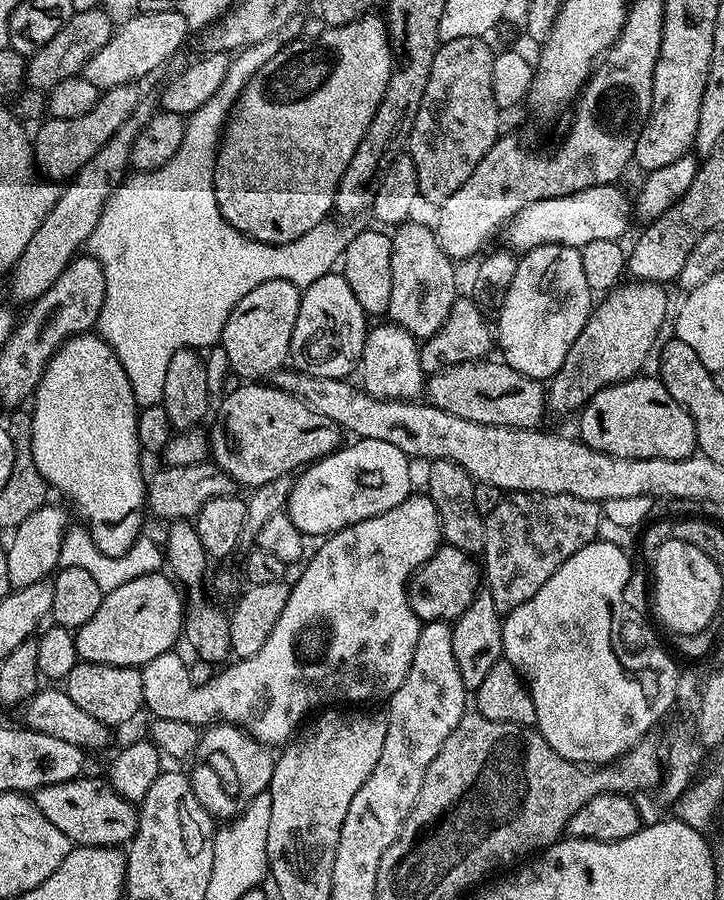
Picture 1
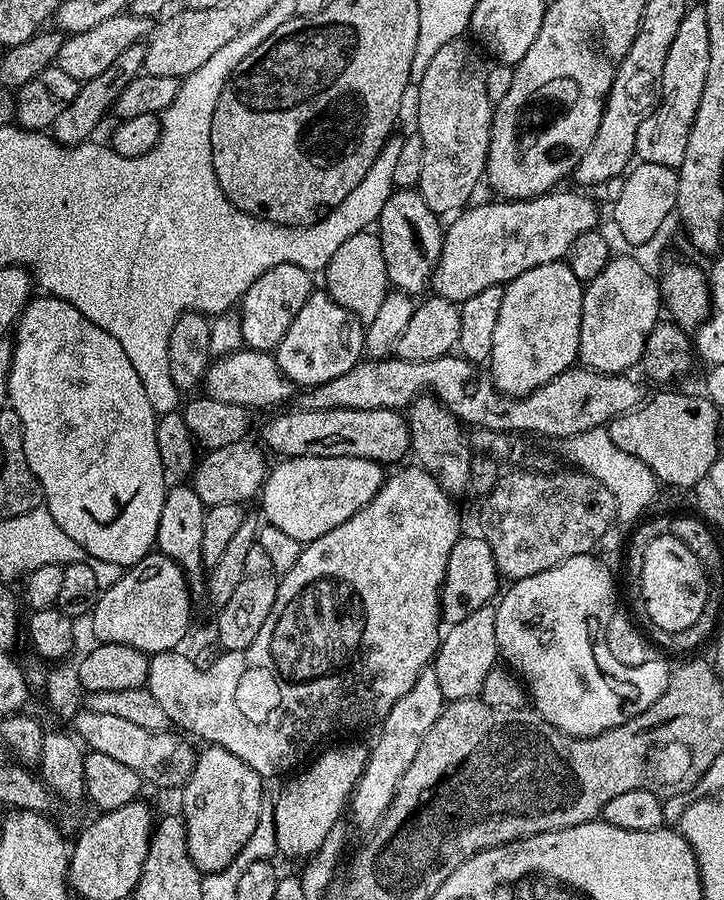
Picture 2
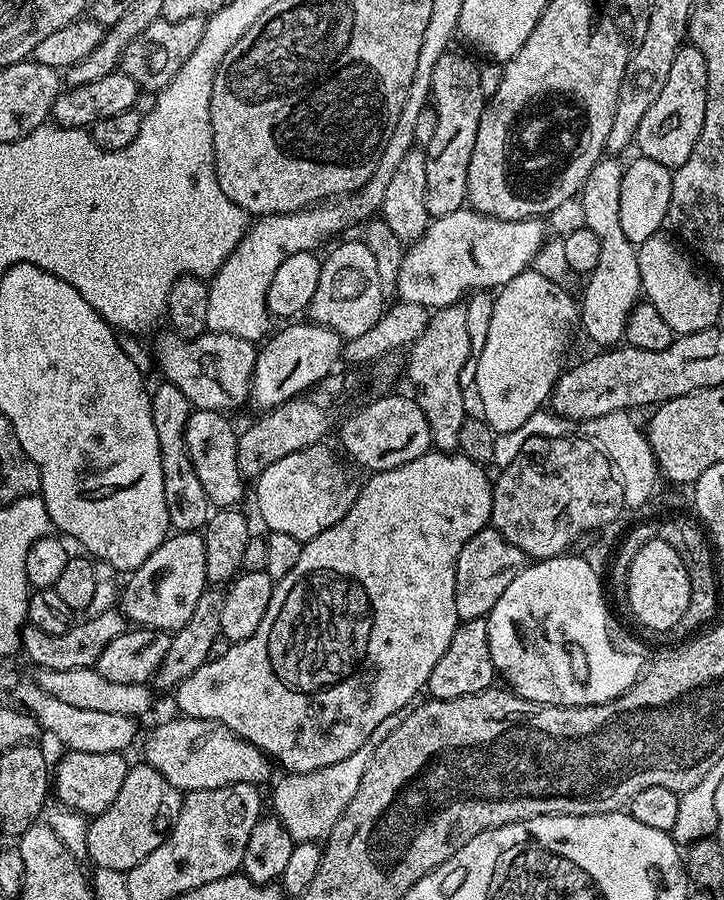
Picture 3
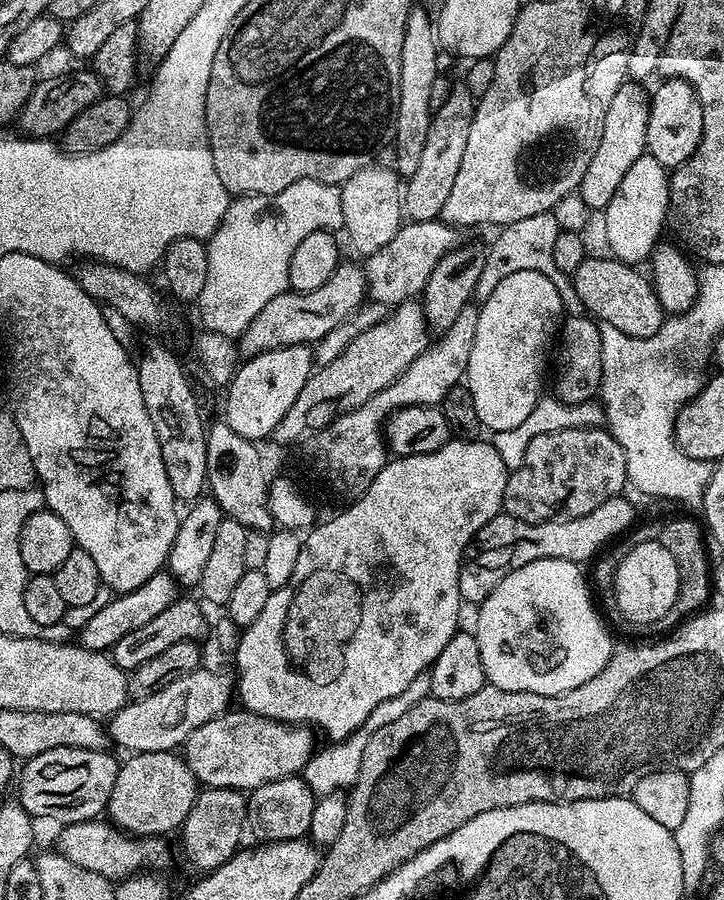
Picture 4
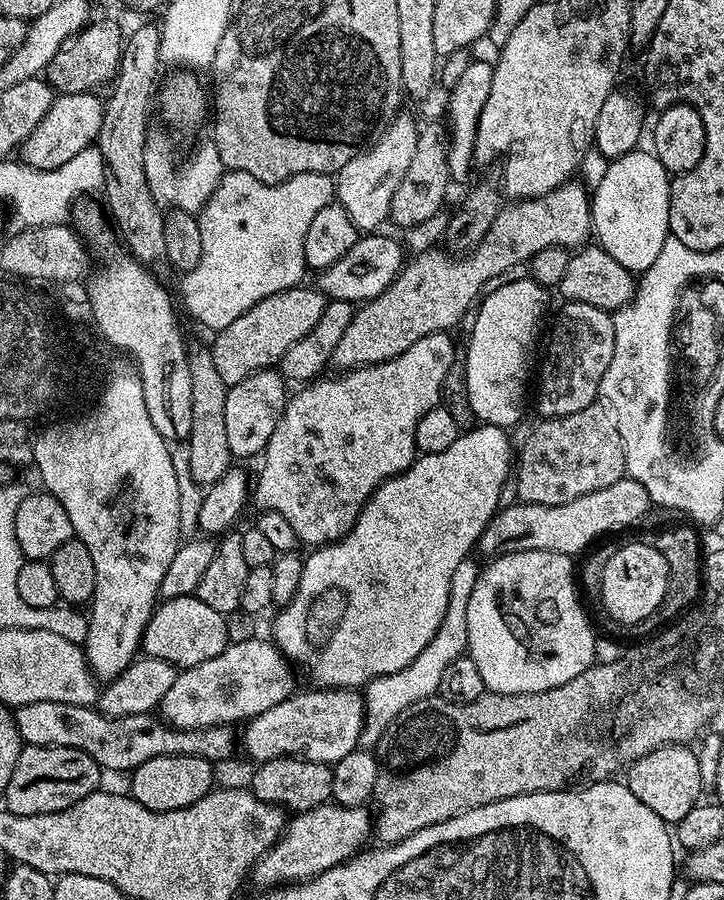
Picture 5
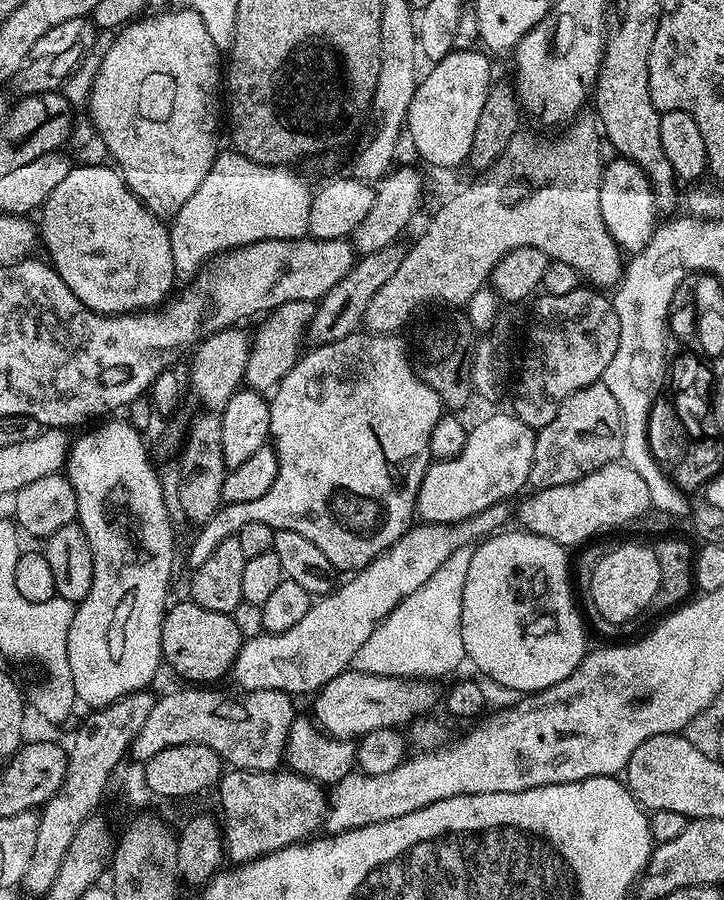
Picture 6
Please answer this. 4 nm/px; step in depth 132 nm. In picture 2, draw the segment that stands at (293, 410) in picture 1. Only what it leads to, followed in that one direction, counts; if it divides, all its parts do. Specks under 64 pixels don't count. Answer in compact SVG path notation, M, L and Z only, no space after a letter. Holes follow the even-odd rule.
M335 408L334 410L295 410L284 412L273 420L268 420L261 430L259 439L269 453L277 452L277 457L317 456L318 458L366 458L382 466L396 466L403 456L409 455L412 443L410 430L403 411L395 408L382 410L354 410L353 408Z

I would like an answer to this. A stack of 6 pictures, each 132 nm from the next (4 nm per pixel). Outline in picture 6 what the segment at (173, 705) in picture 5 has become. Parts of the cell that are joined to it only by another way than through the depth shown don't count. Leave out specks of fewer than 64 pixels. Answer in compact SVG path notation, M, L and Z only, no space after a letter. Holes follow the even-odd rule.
M501 502L466 518L457 524L417 523L409 528L398 542L394 542L378 558L347 577L344 585L333 587L327 596L313 599L310 610L302 614L302 622L290 626L285 632L259 634L253 640L245 639L240 653L232 663L231 679L236 679L237 689L245 692L278 690L289 694L309 692L315 694L338 674L349 671L358 646L374 634L377 624L405 600L454 550L467 544L475 545L503 529L510 520L510 508Z

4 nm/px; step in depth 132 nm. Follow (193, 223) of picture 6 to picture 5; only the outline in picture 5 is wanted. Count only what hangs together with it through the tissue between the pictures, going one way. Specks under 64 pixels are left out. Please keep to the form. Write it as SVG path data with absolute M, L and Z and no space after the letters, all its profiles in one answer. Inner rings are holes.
M225 171L214 194L197 213L202 254L198 266L183 273L180 292L189 314L202 325L217 332L264 297L297 287L308 272L305 262L307 227L318 210L330 204L335 197L335 179L329 173L307 172L278 184L266 184L245 171Z

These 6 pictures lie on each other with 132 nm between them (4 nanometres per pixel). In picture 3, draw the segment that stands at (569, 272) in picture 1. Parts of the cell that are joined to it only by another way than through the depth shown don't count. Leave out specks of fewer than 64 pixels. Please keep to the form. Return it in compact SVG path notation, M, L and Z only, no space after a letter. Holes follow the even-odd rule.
M529 270L518 274L509 284L503 285L494 296L494 314L490 318L490 331L486 334L486 346L478 350L474 391L480 399L482 419L496 434L518 430L530 418L549 403L556 379L566 367L564 359L572 344L572 335L578 332L578 300L560 284L548 276Z

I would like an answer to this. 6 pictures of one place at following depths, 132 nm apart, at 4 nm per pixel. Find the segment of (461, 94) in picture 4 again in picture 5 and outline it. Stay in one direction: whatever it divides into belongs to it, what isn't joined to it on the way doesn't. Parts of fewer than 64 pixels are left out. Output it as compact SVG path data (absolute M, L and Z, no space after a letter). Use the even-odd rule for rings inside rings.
M443 123L428 124L419 129L418 146L414 150L414 158L402 174L402 182L398 182L398 190L394 190L394 198L390 202L388 215L391 223L396 223L400 230L418 226L418 222L426 222L426 218L436 215L445 207L444 199L448 196L448 130Z

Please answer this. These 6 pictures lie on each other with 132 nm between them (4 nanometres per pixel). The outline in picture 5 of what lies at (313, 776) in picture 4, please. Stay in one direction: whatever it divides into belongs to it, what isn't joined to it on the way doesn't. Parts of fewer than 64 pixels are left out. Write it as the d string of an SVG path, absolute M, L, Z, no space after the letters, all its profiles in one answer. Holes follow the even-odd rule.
M469 558L458 562L458 570L454 570L454 578L450 578L450 602L446 606L446 614L426 650L410 662L402 670L394 674L386 674L374 678L368 684L364 685L362 695L364 698L364 725L360 731L359 747L365 750L372 750L377 747L390 722L402 714L414 702L422 702L426 698L437 695L442 682L442 673L446 666L454 662L460 656L465 655L468 647L468 635L466 634L466 605L470 602L470 593L474 591L474 582L480 577L480 568L475 564L475 559Z

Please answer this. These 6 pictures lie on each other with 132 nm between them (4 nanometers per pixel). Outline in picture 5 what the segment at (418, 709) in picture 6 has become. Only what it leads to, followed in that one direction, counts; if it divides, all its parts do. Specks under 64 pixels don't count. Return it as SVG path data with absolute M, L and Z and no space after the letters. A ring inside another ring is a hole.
M320 688L297 691L287 696L278 706L262 710L242 728L242 748L255 762L273 760L279 756L296 756L334 765L350 754L360 743L360 731L364 725L364 698L359 691L350 688Z

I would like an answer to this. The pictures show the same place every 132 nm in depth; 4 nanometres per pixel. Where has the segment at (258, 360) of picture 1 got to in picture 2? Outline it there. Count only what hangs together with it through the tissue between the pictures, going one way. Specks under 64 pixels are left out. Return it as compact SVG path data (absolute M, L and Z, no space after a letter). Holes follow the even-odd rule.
M293 264L274 266L274 270L266 270L262 278L255 280L238 305L243 347L259 352L272 352L282 342L286 330L290 330L290 322L294 322L298 310L302 310L302 306L306 306L306 302L312 297L312 280L313 273Z

